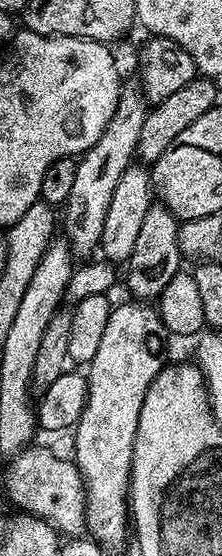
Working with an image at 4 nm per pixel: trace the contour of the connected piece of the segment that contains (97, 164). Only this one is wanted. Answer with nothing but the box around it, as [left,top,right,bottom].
[62,87,149,258]

